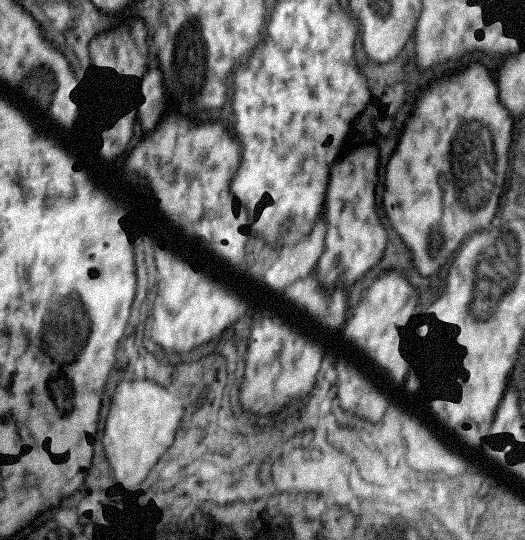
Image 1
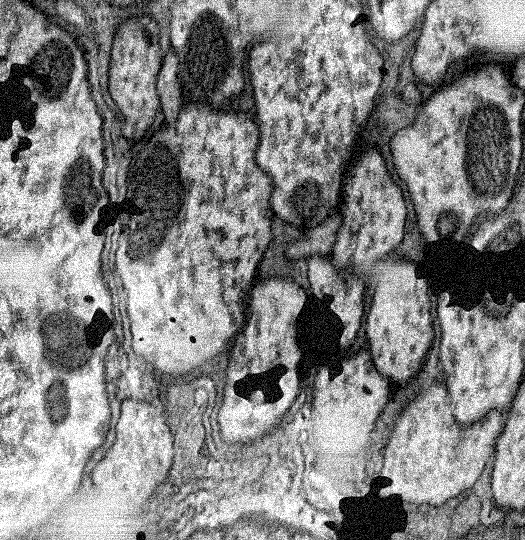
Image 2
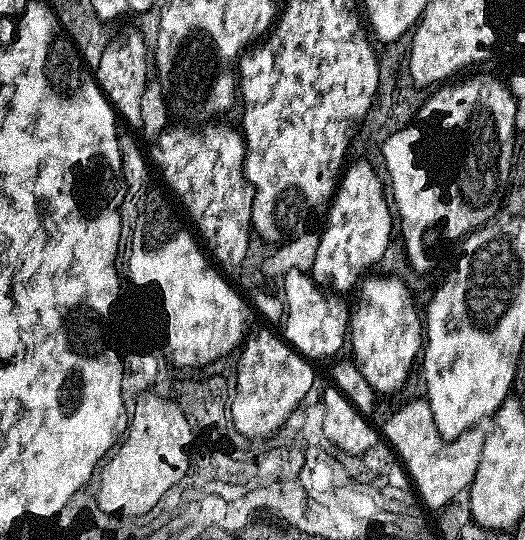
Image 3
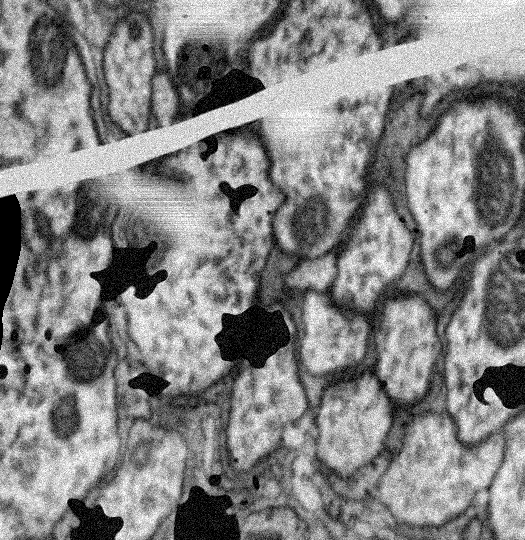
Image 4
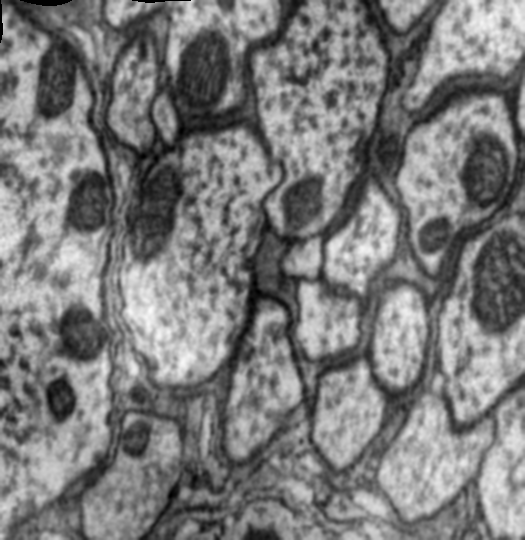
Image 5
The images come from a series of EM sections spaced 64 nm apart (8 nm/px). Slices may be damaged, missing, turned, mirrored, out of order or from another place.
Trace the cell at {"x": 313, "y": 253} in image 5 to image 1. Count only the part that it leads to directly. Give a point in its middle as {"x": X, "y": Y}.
{"x": 301, "y": 260}

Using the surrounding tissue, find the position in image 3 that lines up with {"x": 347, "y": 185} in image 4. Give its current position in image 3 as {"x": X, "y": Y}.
{"x": 327, "y": 171}

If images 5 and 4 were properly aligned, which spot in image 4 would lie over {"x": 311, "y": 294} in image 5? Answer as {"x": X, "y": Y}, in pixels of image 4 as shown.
{"x": 318, "y": 315}

